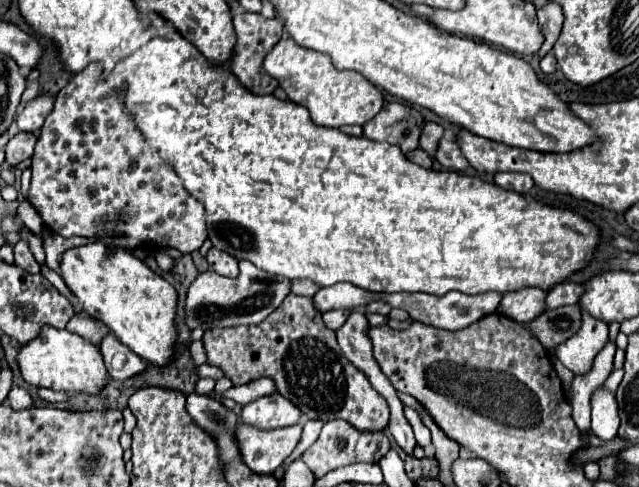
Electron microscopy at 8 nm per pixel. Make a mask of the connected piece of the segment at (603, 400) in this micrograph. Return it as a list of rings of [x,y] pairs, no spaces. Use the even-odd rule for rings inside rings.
[[[600,387],[591,399],[592,434],[596,434],[600,440],[608,442],[616,436],[620,417],[615,395]]]

